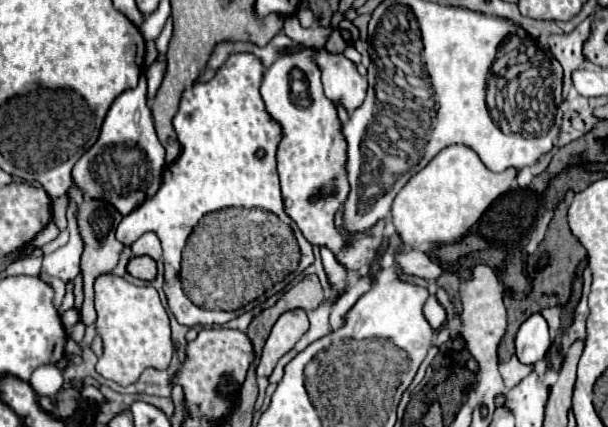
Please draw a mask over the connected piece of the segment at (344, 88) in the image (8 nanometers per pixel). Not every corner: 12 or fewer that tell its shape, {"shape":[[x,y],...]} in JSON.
{"shape":[[317,51],[329,101],[353,113],[367,79],[345,55]]}

